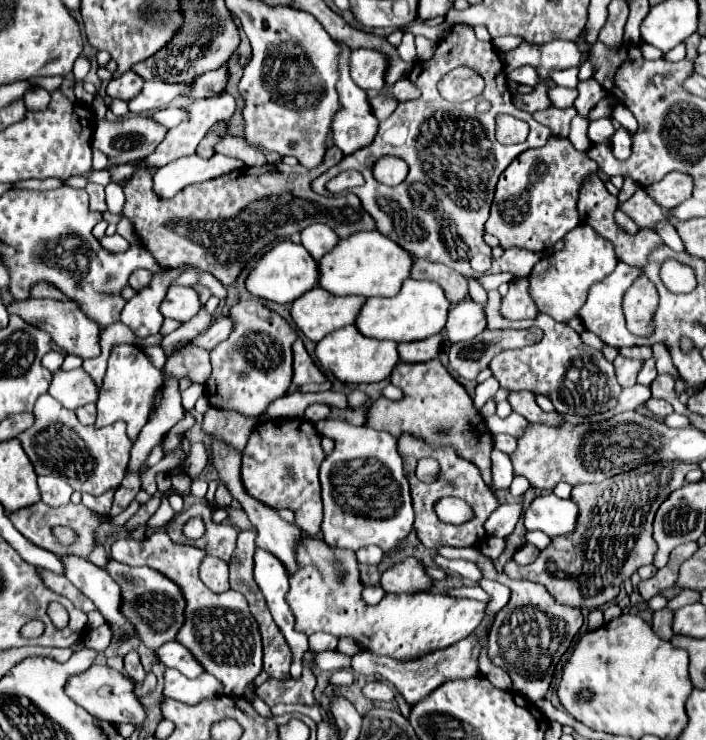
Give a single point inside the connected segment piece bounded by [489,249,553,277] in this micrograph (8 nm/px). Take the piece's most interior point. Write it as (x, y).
(520, 262)

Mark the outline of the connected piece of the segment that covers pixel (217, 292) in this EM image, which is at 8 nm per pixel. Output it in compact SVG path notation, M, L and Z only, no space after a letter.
M201 271L201 285L211 287L211 293L213 293L215 297L219 297L219 299L223 299L223 301L225 301L225 297L227 297L225 287L223 287L223 285L221 285L217 279L209 277L209 273L205 273L205 271Z

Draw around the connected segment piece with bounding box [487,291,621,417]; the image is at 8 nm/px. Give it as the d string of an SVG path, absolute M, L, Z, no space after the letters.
M489 291L489 329L497 327L539 327L543 331L543 339L535 345L523 349L511 349L499 353L491 361L491 371L507 391L531 391L551 399L557 413L563 415L579 415L591 417L595 413L605 413L617 405L621 387L615 379L613 365L603 357L601 351L587 347L579 333L571 329L567 323L557 323L545 313L537 319L527 321L509 321L499 313L501 295L497 291Z

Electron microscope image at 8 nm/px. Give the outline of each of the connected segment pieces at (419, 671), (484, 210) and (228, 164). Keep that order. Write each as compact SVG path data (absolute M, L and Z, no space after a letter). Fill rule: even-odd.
M469 635L461 639L457 645L451 645L449 649L441 649L437 653L429 653L417 661L409 661L409 665L397 665L395 661L389 661L385 657L371 657L371 655L353 655L351 671L359 675L381 675L383 679L391 681L397 691L407 699L409 705L415 705L417 701L425 699L433 689L443 685L451 679L469 679L479 675L477 663L481 653L481 639L483 635Z
M455 25L445 39L441 39L435 55L429 61L417 61L409 73L409 79L421 89L421 97L399 103L397 109L379 125L379 133L373 145L343 157L343 161L331 167L327 173L313 181L313 191L327 195L327 181L345 169L355 169L365 177L363 187L355 187L353 193L361 199L363 209L375 219L377 229L409 251L413 257L443 263L453 271L475 277L469 259L475 253L491 255L491 247L485 243L485 221L495 195L495 185L509 163L527 149L541 147L553 137L551 129L533 121L533 117L517 109L511 101L511 91L503 73L503 63L497 49L491 43L483 43L475 37L471 25ZM455 67L471 67L481 77L489 71L491 79L485 79L485 91L479 99L493 103L489 113L479 115L475 101L449 103L437 91L437 81ZM487 87L495 87L495 95ZM499 113L509 113L531 125L529 137L521 145L501 145L495 139L495 119ZM381 157L399 157L409 165L409 175L401 185L387 187L375 181L373 165Z
M197 155L193 157L181 157L175 159L171 163L167 163L165 167L159 167L153 183L155 183L155 193L159 197L173 197L175 193L179 193L181 189L205 181L205 179L213 179L219 177L223 173L229 173L233 169L241 169L243 163L239 159L233 157L225 157L225 155L213 155L209 159L201 159Z

